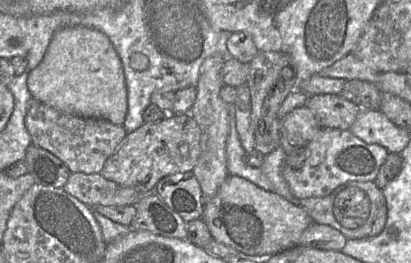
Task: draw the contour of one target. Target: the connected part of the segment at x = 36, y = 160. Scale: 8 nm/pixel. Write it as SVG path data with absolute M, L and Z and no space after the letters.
M31 144L27 150L25 161L28 173L41 183L54 188L63 188L71 172L68 167L49 151Z

